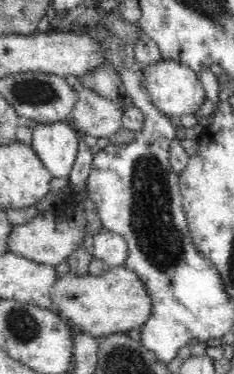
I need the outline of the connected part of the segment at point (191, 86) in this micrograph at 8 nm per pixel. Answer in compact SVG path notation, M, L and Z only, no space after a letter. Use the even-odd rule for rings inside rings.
M161 60L157 65L141 69L143 73L143 87L147 89L147 96L156 108L167 117L196 116L205 102L205 89L199 80L199 73L192 68L183 66L173 60Z

